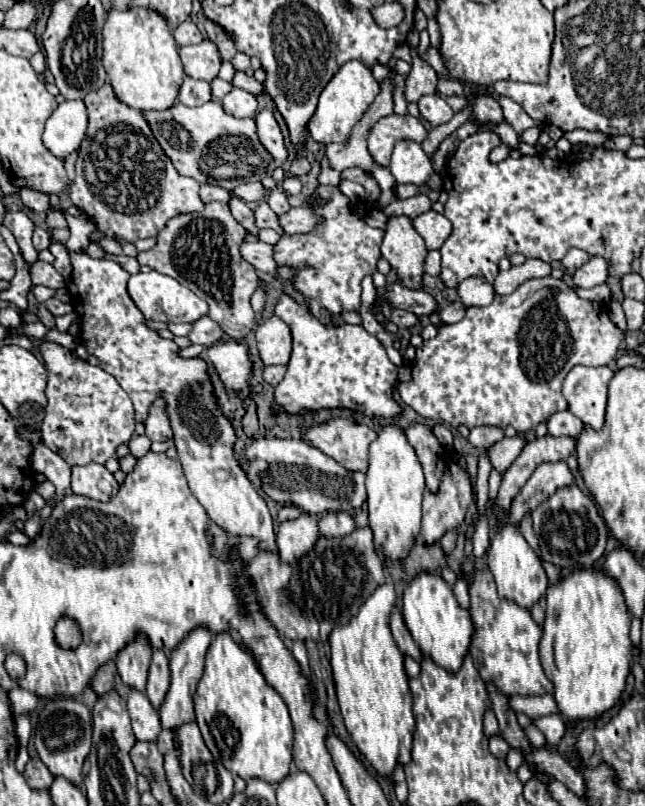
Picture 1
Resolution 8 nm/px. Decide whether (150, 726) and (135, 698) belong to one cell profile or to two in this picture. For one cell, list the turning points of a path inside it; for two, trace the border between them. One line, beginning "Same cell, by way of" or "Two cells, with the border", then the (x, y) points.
Same cell, by way of (144, 712)

